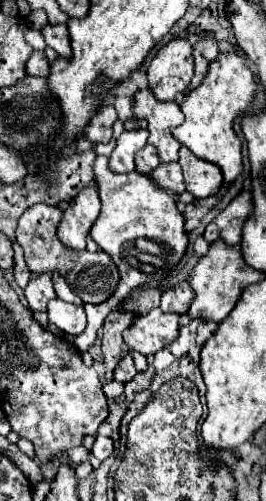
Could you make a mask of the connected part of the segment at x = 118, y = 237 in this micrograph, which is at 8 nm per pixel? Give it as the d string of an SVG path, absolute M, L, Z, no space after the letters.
M98 157L94 163L96 185L102 199L102 211L90 229L90 237L106 251L120 271L120 283L116 293L100 305L84 305L88 315L86 331L74 339L74 345L80 353L88 351L98 331L102 329L108 313L124 299L128 293L150 281L162 281L172 267L176 267L186 253L188 233L184 229L184 215L178 211L176 199L164 189L154 185L154 181L138 171L128 175L112 173L108 167L108 157Z

